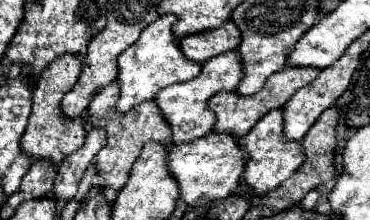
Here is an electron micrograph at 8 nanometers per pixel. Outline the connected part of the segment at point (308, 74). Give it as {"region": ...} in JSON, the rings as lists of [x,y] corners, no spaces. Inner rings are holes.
{"region":[[[286,67],[284,71],[280,73],[274,73],[266,85],[256,93],[256,95],[240,95],[236,91],[220,91],[216,93],[212,99],[210,99],[210,109],[216,113],[216,127],[214,131],[218,133],[232,133],[236,137],[242,137],[246,135],[254,123],[258,123],[258,119],[262,119],[268,111],[276,109],[276,107],[284,107],[284,103],[302,87],[310,85],[316,77],[318,77],[320,69],[296,69],[296,67]]]}

